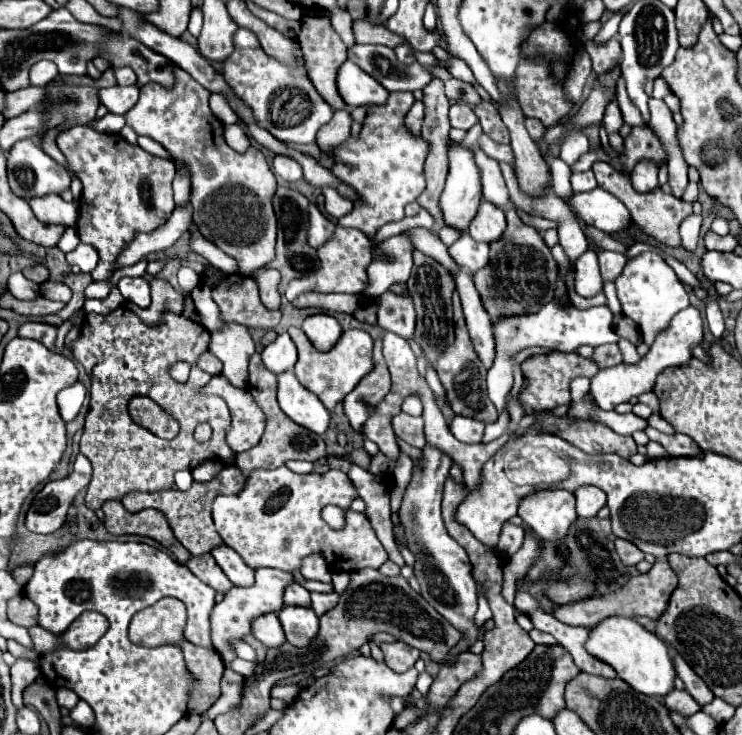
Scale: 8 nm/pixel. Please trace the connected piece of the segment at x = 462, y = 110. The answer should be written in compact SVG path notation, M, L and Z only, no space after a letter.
M456 103L450 107L450 123L452 127L456 129L462 129L462 131L468 131L472 129L476 123L478 123L478 117L474 115L472 107L466 105L466 103Z

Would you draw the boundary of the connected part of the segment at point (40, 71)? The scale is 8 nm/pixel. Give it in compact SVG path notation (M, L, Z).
M38 61L30 69L30 83L36 87L44 87L48 81L52 81L58 75L58 69L52 61Z

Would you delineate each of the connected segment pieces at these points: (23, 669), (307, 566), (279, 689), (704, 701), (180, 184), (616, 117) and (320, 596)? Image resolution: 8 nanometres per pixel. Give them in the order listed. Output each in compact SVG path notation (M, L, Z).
M18 659L12 667L12 701L14 701L14 707L20 709L24 707L22 703L22 691L24 691L24 685L36 681L40 677L40 669L36 663L32 661L24 661L24 659Z
M312 553L308 555L302 565L300 565L300 573L306 579L314 579L314 581L322 581L322 583L330 583L330 567L324 559L322 553Z
M276 685L272 689L272 697L284 699L284 701L294 701L296 699L296 693L298 693L298 687L296 685Z
M674 655L674 669L676 669L676 675L684 681L688 695L692 695L692 699L698 705L708 705L714 699L708 685L692 671L692 667L688 667L688 663L684 663L680 655Z
M176 175L176 179L174 179L174 203L178 207L182 207L182 205L186 205L188 197L190 197L190 179L188 179L188 175Z
M616 99L606 107L606 113L604 113L604 127L608 133L618 133L620 127L622 127L622 113L618 109L618 103Z
M310 593L310 609L320 617L332 609L338 601L338 593Z

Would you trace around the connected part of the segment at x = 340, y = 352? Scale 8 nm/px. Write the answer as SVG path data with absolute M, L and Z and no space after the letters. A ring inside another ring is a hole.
M290 327L288 333L298 347L298 361L294 365L294 375L308 391L318 395L318 399L324 403L328 411L332 411L334 405L342 401L360 383L360 379L372 369L372 337L362 329L344 331L340 335L340 341L332 347L332 351L318 351L308 341L302 329Z

